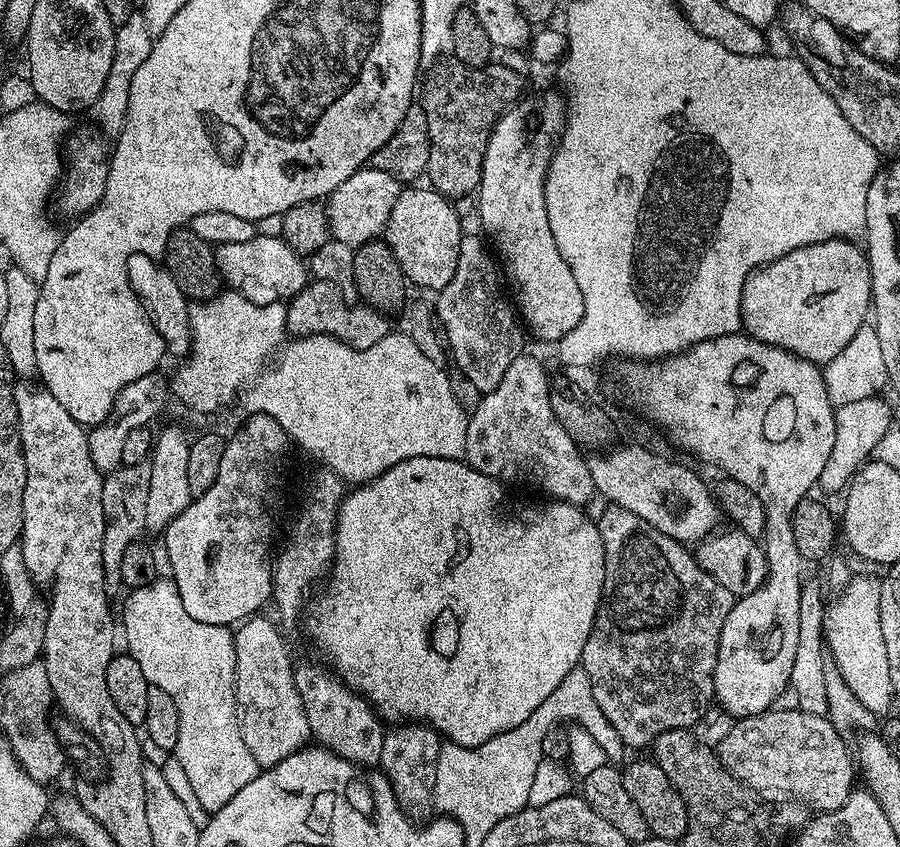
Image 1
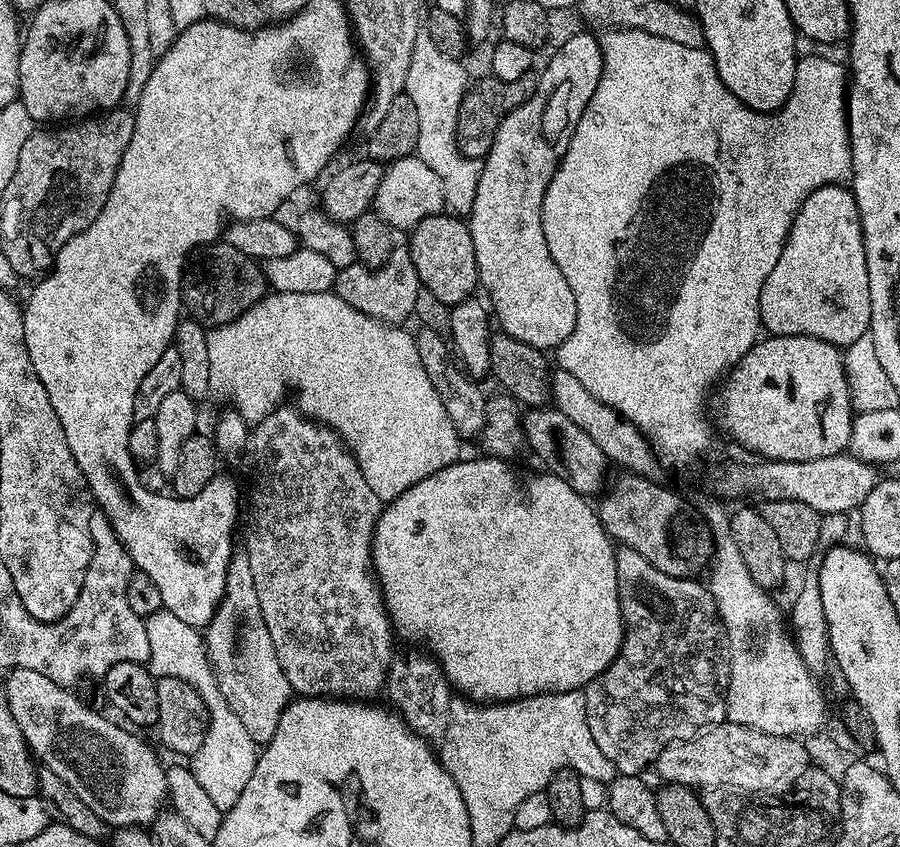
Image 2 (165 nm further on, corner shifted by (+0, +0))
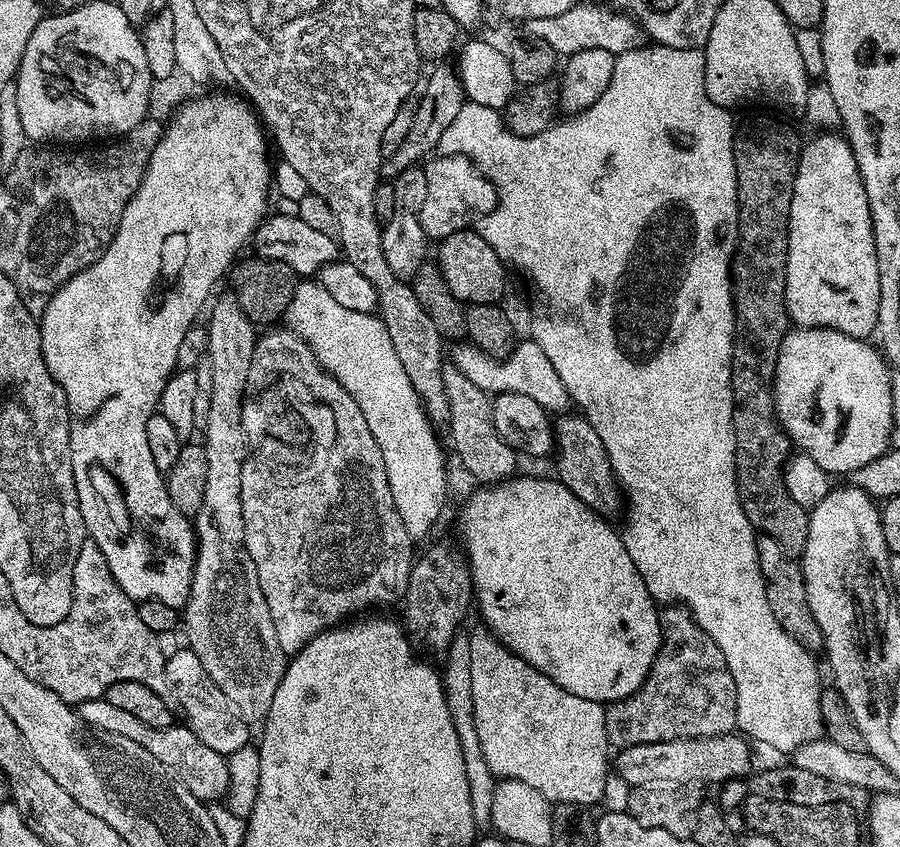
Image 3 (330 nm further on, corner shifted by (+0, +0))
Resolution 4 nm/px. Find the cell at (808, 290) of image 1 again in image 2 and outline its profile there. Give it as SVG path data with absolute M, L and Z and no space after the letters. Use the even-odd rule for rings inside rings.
M827 184L816 189L814 198L800 205L778 263L774 265L774 270L770 270L762 286L760 322L773 336L809 336L835 344L841 350L847 348L850 342L869 335L872 319L864 231L856 200L847 187Z

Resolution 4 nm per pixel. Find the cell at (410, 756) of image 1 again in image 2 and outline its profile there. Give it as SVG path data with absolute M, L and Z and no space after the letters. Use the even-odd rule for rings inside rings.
M397 651L393 655L386 693L392 699L391 707L406 721L408 729L423 740L439 742L444 739L446 726L450 722L450 702L454 698L454 689L448 683L448 675L441 668L439 660L427 651L419 651Z

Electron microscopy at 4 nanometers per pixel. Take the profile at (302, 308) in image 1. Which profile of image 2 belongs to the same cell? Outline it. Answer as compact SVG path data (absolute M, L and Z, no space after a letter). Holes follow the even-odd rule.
M396 246L381 268L368 268L357 262L339 269L334 291L343 300L350 302L350 306L362 310L362 314L381 320L384 324L400 326L405 323L403 320L407 316L409 318L413 315L421 287L418 270L414 270L412 255L408 253L407 247Z

